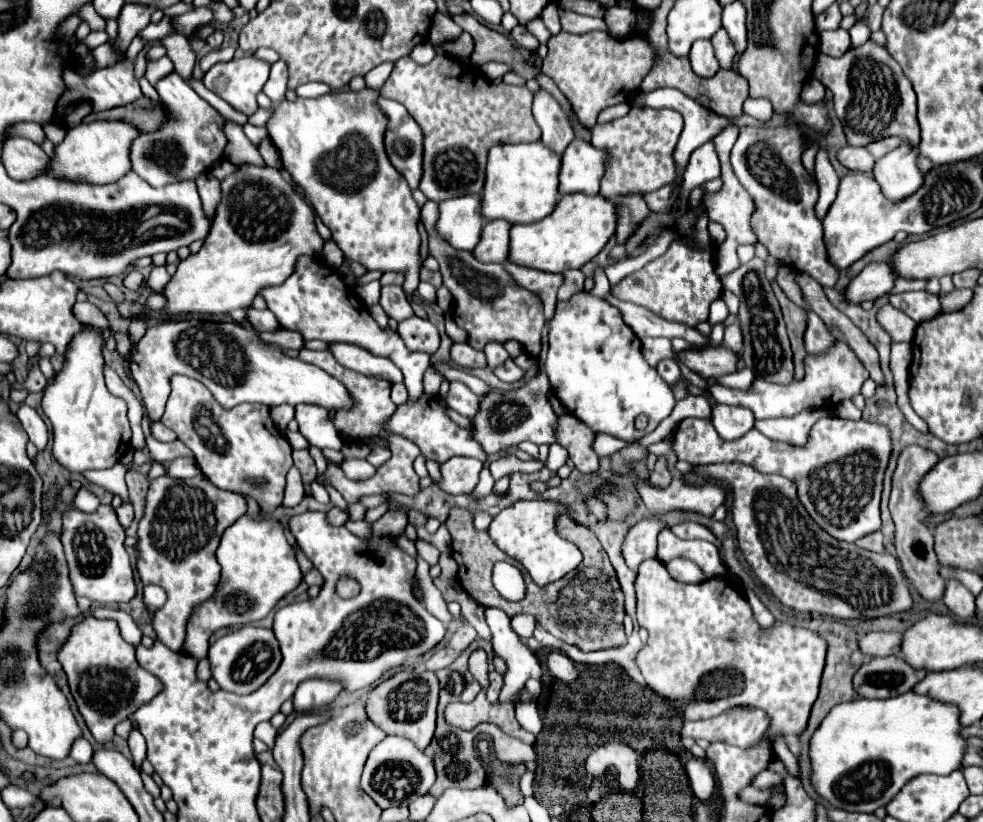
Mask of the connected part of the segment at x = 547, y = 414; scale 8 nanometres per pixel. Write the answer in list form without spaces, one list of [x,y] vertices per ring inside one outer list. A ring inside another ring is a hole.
[[[549,326],[542,331],[546,338],[542,337],[542,350],[538,356],[538,374],[528,380],[522,388],[516,390],[490,390],[486,396],[480,398],[480,408],[476,416],[472,416],[472,436],[482,444],[486,456],[492,456],[500,450],[510,450],[518,446],[524,440],[530,440],[534,444],[554,444],[556,442],[556,428],[558,428],[558,416],[554,414],[548,392],[550,392],[550,380],[546,376],[545,360],[548,351],[548,330]]]

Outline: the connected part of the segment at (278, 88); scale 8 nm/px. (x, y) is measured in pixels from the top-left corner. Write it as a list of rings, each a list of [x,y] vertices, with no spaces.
[[[278,60],[276,64],[272,64],[272,72],[270,72],[270,78],[264,86],[264,92],[268,94],[268,98],[278,104],[280,100],[284,100],[286,96],[286,90],[288,90],[288,68],[286,68],[286,62]]]

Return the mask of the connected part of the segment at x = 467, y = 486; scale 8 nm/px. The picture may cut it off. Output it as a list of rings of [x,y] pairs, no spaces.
[[[450,458],[442,464],[442,480],[440,488],[448,494],[468,494],[478,484],[478,474],[482,470],[482,462],[476,458]]]

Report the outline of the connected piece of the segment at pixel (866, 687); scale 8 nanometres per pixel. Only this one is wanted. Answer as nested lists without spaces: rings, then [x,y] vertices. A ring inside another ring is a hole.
[[[898,656],[872,658],[856,672],[854,688],[864,698],[890,698],[912,690],[924,676],[922,668],[912,668]]]

